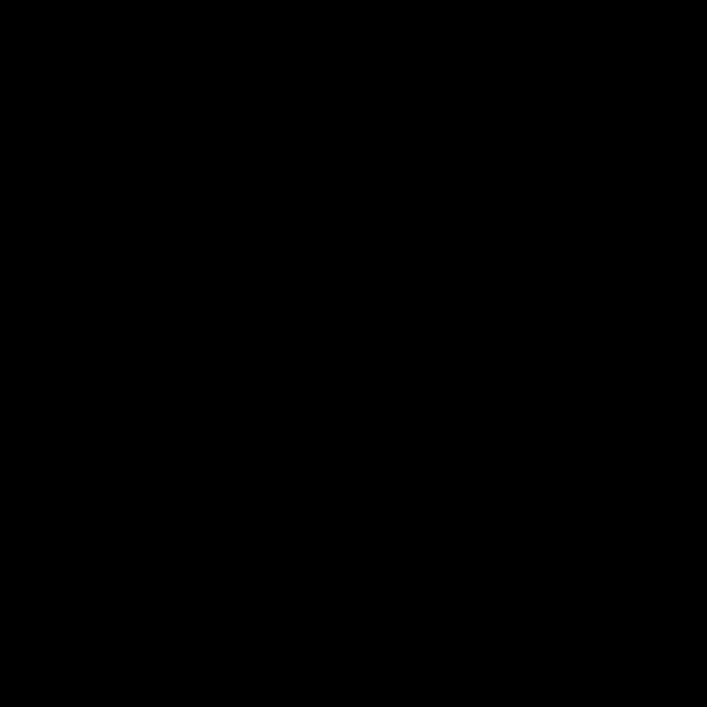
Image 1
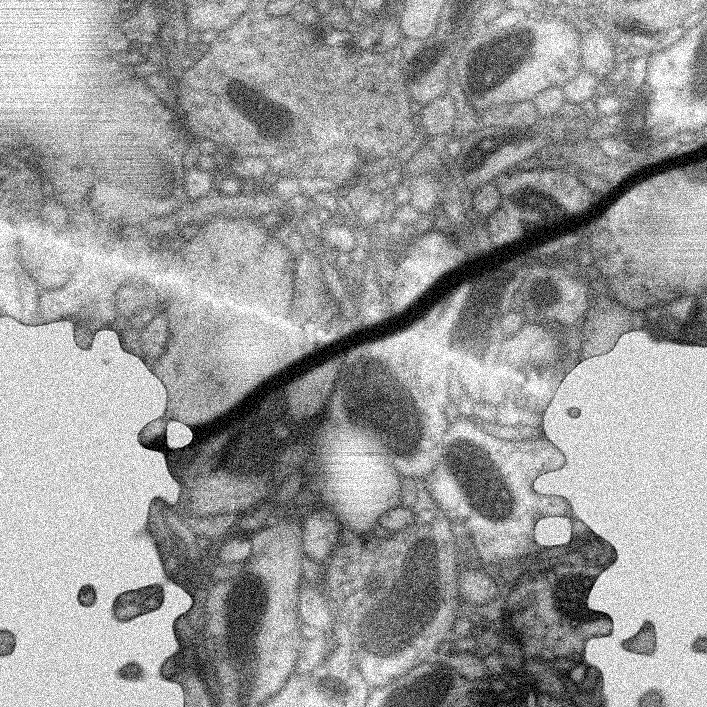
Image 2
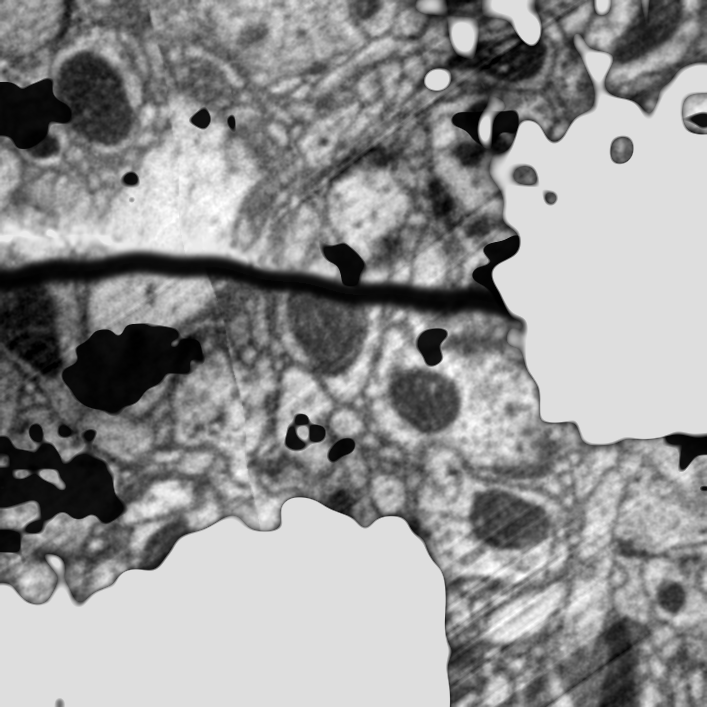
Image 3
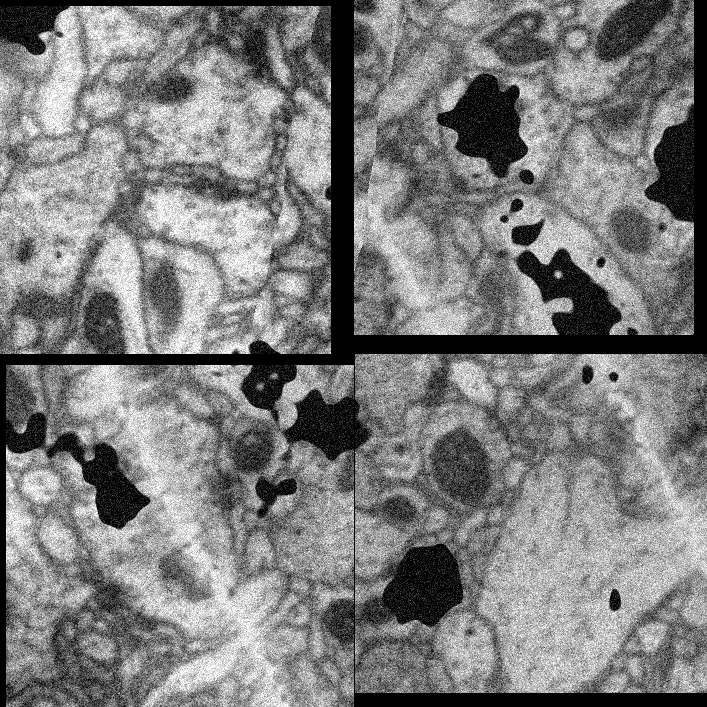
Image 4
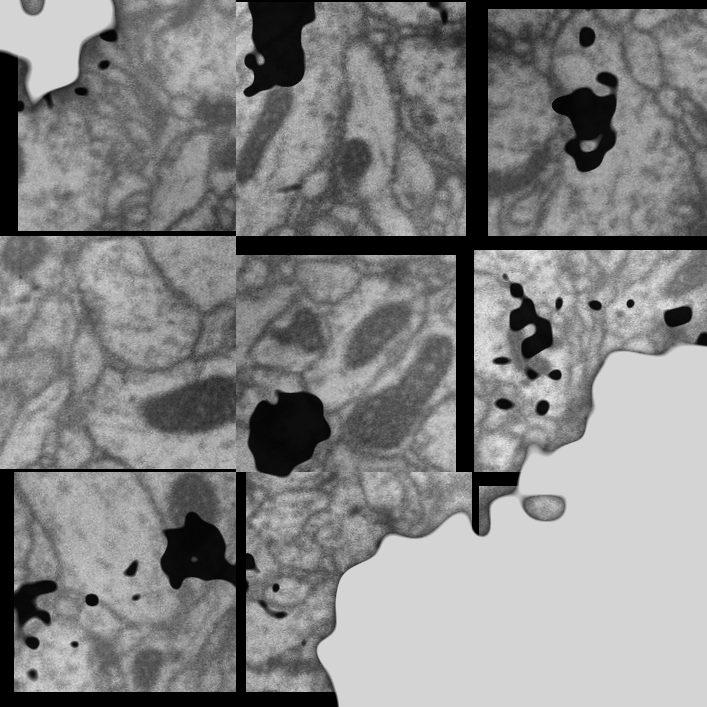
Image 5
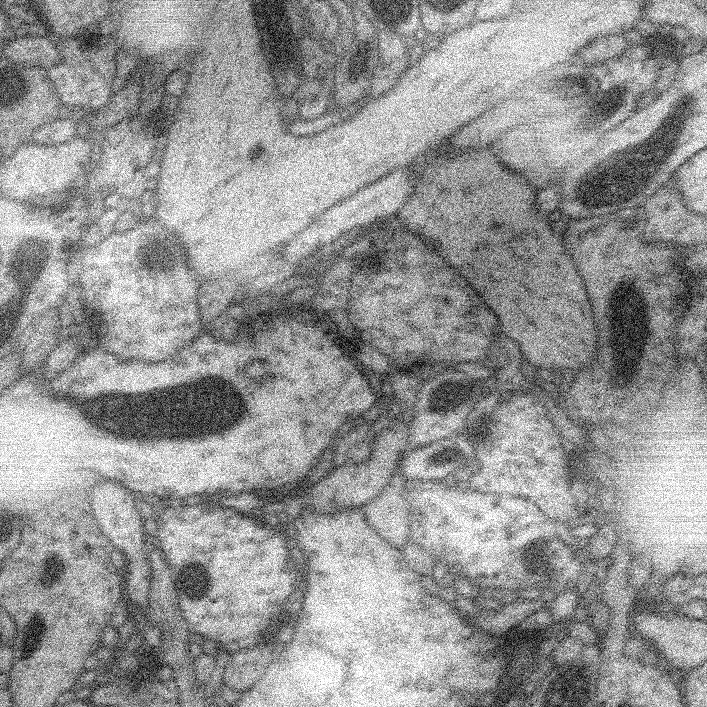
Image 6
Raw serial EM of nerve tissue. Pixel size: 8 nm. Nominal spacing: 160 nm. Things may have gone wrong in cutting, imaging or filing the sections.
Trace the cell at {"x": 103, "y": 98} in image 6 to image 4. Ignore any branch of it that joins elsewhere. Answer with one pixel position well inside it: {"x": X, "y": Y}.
{"x": 399, "y": 458}

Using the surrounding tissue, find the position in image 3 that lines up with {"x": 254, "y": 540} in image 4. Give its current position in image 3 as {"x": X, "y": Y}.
{"x": 580, "y": 503}

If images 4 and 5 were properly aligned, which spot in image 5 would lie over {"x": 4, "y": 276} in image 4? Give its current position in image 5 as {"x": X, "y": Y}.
{"x": 256, "y": 131}

